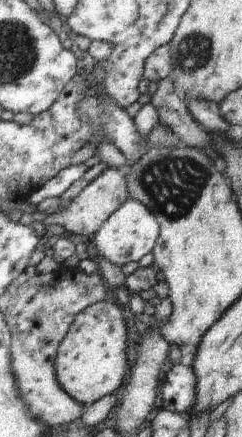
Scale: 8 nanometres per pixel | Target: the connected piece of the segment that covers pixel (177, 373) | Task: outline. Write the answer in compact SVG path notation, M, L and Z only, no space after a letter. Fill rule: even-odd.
M181 363L174 365L166 374L160 386L162 406L169 411L189 414L196 398L196 373L192 366Z

